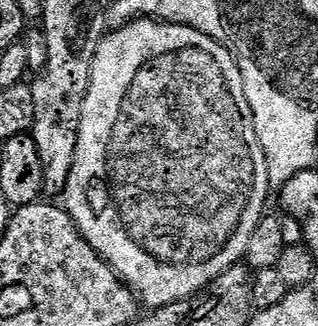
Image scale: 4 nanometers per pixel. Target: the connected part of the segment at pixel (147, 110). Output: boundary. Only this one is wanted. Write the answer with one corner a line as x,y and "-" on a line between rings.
138,18
121,30
113,29
105,36
92,65
88,95
80,117
80,139
74,156
74,168
68,186
62,191
62,202
76,226
92,247
109,262
127,285
138,295
139,301
152,310
160,310
175,302
192,298
202,292
222,272
245,261
250,236
265,217
268,206
268,190
273,189
268,175
266,152
260,143
256,117
246,96
246,84
239,61
225,43
206,36
189,26
177,26
175,22
161,22
155,18

